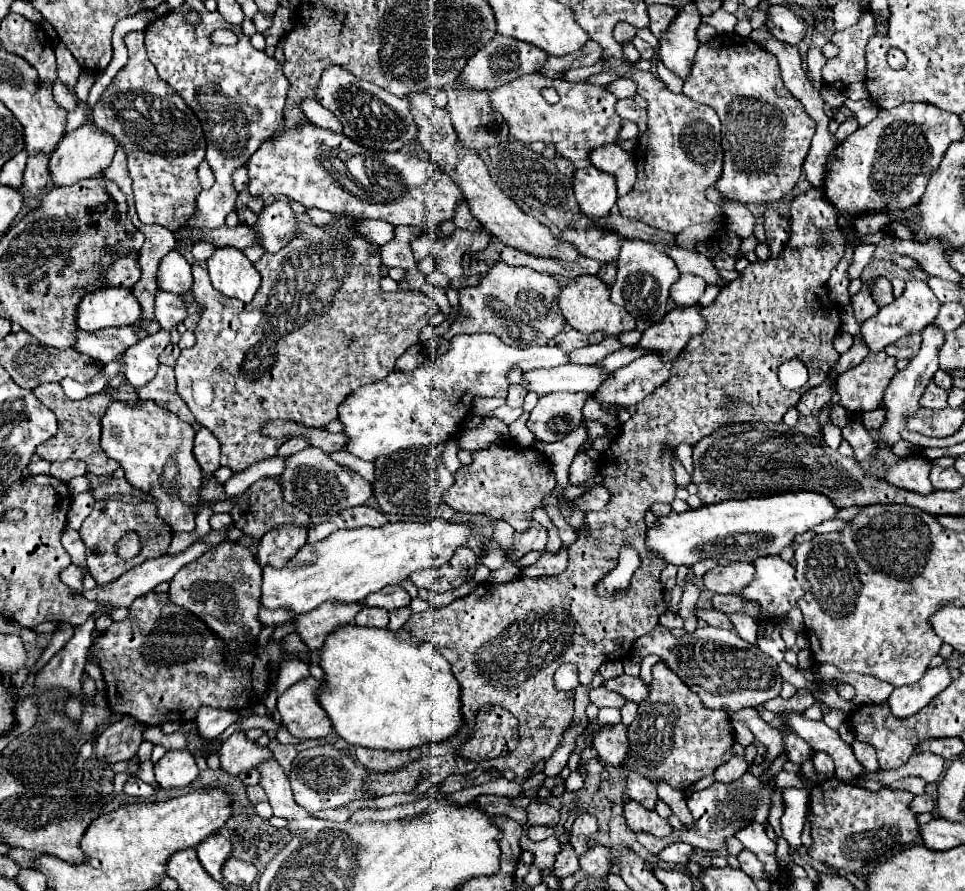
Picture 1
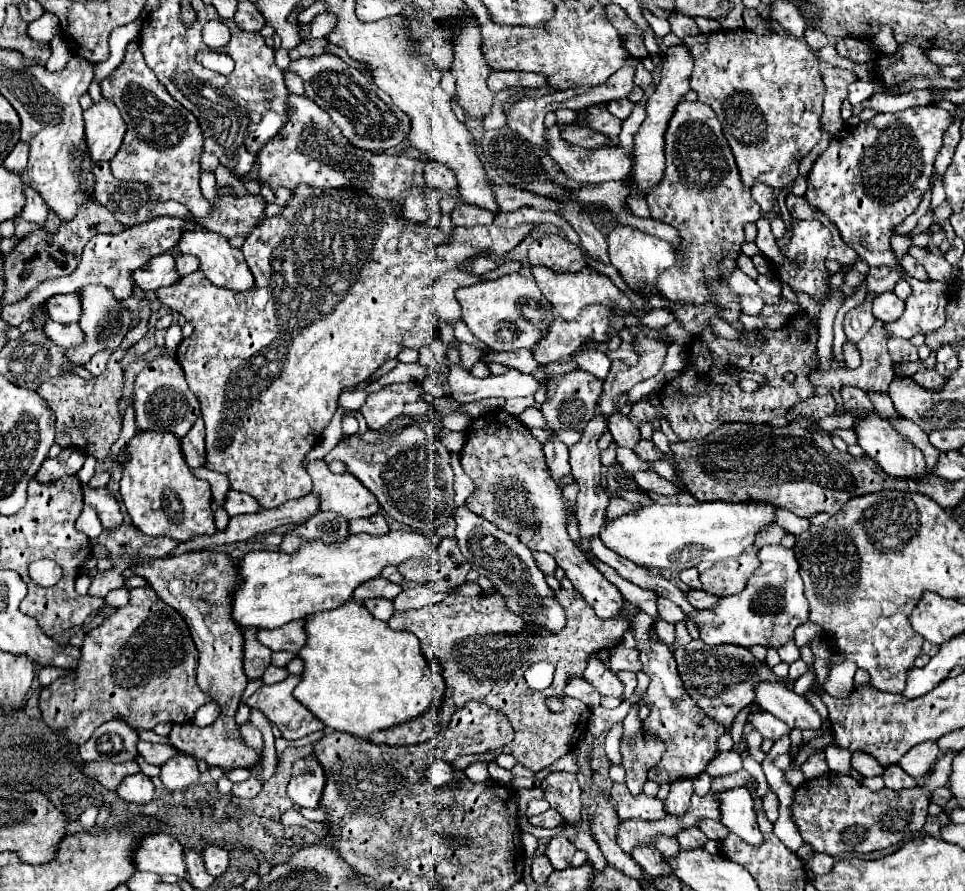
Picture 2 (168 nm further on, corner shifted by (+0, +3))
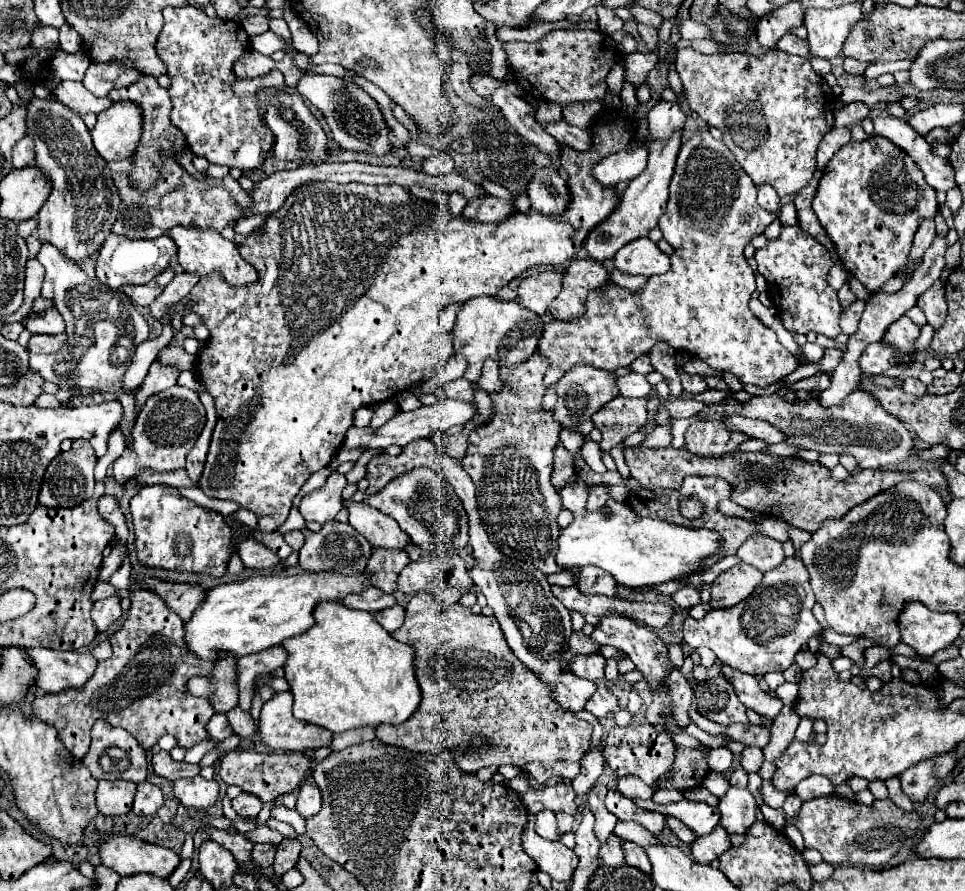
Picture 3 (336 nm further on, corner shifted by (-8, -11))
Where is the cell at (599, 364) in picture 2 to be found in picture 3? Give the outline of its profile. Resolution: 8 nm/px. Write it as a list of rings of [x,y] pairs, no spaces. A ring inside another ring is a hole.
[[[629,372],[621,378],[615,378],[615,384],[619,388],[619,394],[623,396],[647,396],[651,392],[651,384],[645,380],[643,374]]]

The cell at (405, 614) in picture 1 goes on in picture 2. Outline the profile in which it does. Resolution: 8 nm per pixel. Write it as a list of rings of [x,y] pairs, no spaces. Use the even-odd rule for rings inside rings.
[[[417,584],[413,588],[403,590],[393,602],[395,602],[395,610],[403,612],[407,608],[423,608],[429,604],[435,604],[439,600],[443,600],[447,596],[447,592],[437,592],[431,584]]]

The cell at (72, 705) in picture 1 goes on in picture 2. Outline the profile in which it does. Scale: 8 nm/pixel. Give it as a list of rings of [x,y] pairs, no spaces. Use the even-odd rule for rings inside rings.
[[[133,588],[129,604],[109,614],[103,624],[85,634],[81,646],[81,658],[73,668],[73,674],[59,678],[39,694],[39,710],[43,722],[57,736],[65,738],[73,746],[81,746],[93,734],[97,726],[111,718],[123,718],[133,730],[153,730],[161,722],[187,724],[199,706],[207,704],[207,698],[195,682],[197,650],[191,640],[189,628],[179,612],[157,598],[153,588]]]

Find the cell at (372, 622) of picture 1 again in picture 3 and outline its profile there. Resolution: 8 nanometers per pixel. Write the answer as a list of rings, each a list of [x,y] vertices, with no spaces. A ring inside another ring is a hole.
[[[391,606],[391,608],[385,608],[381,612],[375,612],[373,616],[387,632],[395,632],[395,630],[399,630],[403,626],[405,610],[401,606]]]

